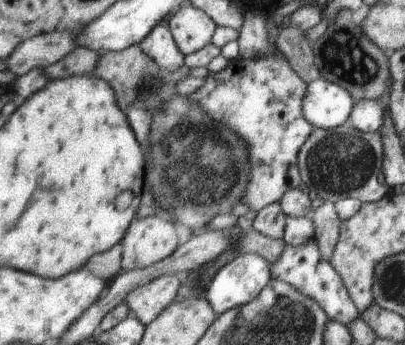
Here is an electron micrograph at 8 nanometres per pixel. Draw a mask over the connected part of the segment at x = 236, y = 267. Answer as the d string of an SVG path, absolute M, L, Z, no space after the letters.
M256 254L240 255L221 267L206 291L217 316L250 303L271 280L270 264Z

